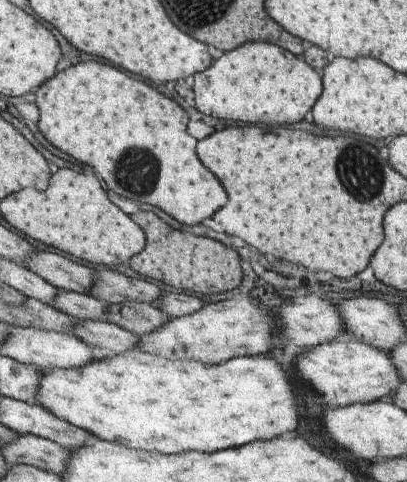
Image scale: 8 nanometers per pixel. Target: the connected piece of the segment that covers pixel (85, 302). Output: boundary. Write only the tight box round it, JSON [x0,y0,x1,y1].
[50,288,108,321]

